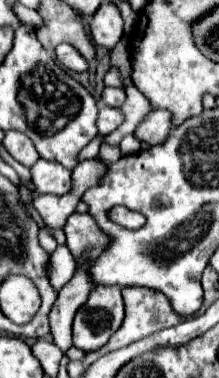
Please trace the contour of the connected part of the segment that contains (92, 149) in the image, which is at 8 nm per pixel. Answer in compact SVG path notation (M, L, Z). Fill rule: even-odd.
M102 136L94 138L94 140L92 140L92 144L88 144L88 146L86 146L86 148L80 152L80 156L78 156L78 162L82 162L82 160L88 160L88 158L94 158L94 156L98 154L100 142L102 142Z

